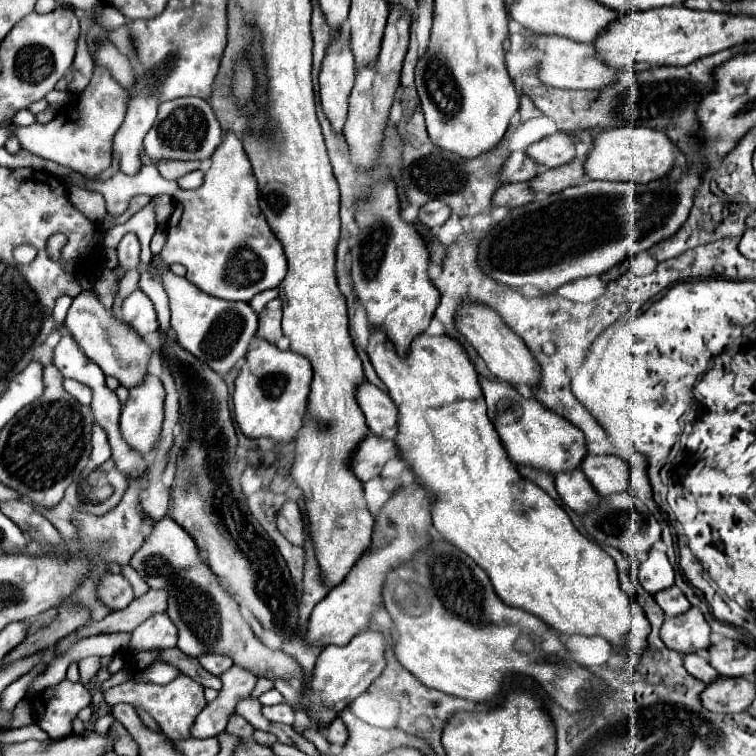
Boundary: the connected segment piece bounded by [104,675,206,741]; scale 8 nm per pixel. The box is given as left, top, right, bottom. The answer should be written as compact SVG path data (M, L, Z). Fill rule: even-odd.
M178 675L176 681L168 683L168 685L154 685L154 683L134 683L134 681L126 681L122 685L112 687L106 695L104 695L106 703L110 707L118 705L118 703L130 703L130 705L140 705L144 707L154 721L158 723L160 731L172 739L172 741L184 741L190 739L192 733L192 725L198 717L198 713L206 707L206 699L204 699L204 687L200 683L196 683L194 679L190 679L188 675Z

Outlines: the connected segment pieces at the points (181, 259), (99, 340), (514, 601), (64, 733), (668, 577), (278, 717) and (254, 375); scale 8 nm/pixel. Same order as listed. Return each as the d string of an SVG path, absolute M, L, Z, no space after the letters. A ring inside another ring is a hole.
M234 133L224 135L224 141L214 151L212 167L204 175L204 185L194 191L180 189L174 181L162 179L154 165L142 165L136 175L116 173L108 181L91 182L76 172L61 179L66 184L75 183L84 189L102 193L112 215L124 213L128 201L136 195L166 193L174 197L174 213L168 219L168 241L160 255L168 265L182 263L188 271L186 279L212 297L250 301L256 293L278 287L286 275L282 245L274 233L270 233L270 227L260 213L252 165L242 141Z
M84 290L73 299L64 325L70 329L80 349L84 349L86 357L94 361L104 375L116 377L126 389L140 385L148 375L148 363L152 357L150 345L120 317L114 317L114 313L102 305L93 290Z
M370 329L366 353L398 407L400 457L412 461L412 471L436 497L432 509L434 529L488 573L494 591L506 605L540 617L560 633L598 635L612 647L620 647L632 657L642 657L648 651L650 635L650 623L642 607L622 589L614 559L600 545L580 535L566 511L532 481L522 479L516 467L510 465L506 449L486 415L478 371L462 343L448 335L432 337L420 333L414 337L406 357L400 357L382 329Z
M62 681L54 689L52 697L36 715L36 723L44 729L50 739L64 739L72 735L72 721L78 717L78 711L90 705L90 693L82 683Z
M652 549L648 559L638 567L638 581L650 593L656 595L674 585L674 567L670 565L666 553Z
M278 703L272 707L262 707L262 713L268 721L278 721L278 723L294 723L294 709L286 703Z
M260 339L258 345L260 347L246 353L246 363L236 377L236 391L232 395L236 423L250 439L270 437L274 441L292 441L306 415L306 399L312 381L310 361L292 351L280 351L264 339Z

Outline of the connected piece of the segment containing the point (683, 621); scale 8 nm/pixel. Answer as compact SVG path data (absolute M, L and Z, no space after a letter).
M692 607L690 613L684 613L682 617L666 619L660 629L660 637L666 647L682 655L706 651L712 643L710 635L712 629L698 607Z

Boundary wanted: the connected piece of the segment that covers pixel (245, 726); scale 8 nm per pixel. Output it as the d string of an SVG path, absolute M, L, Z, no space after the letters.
M232 715L230 719L228 719L228 725L226 725L226 731L230 733L230 735L236 735L236 737L240 737L240 739L250 739L252 737L252 733L254 733L254 727L246 721L246 719L242 719L242 717L238 717L238 715Z

